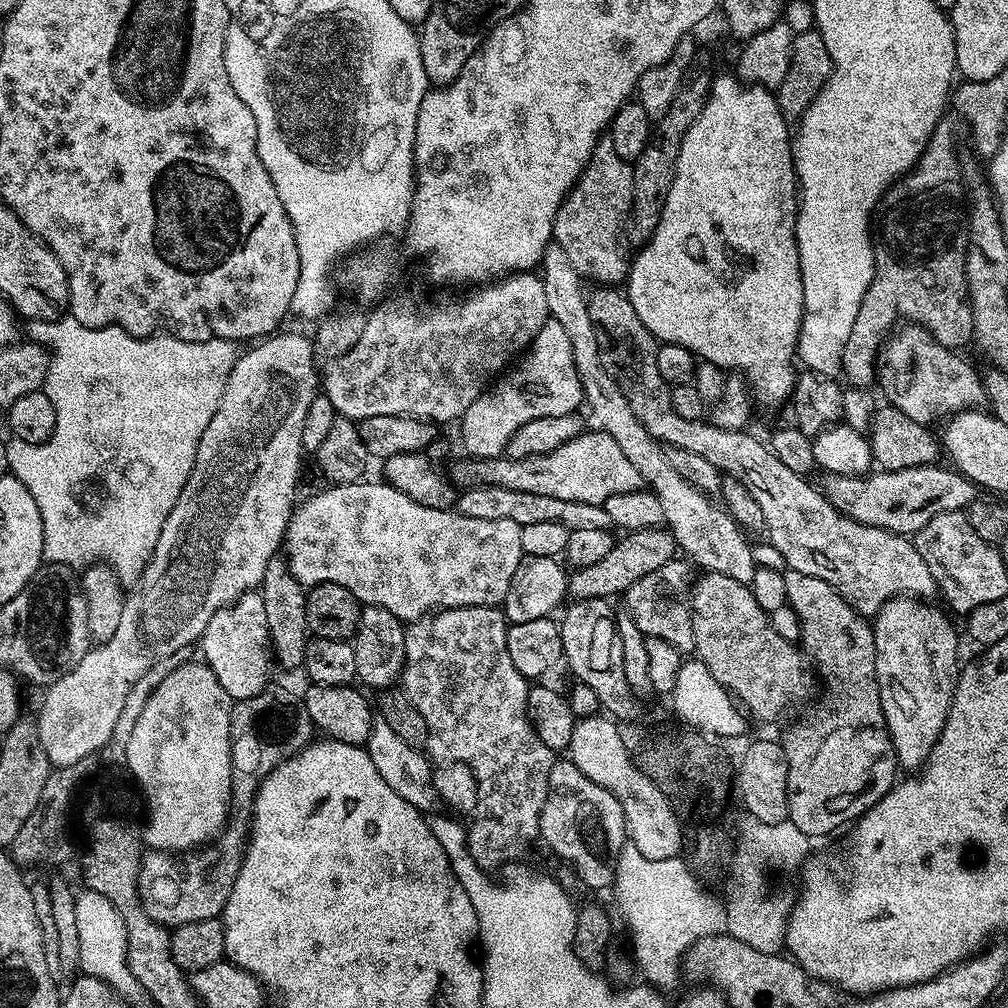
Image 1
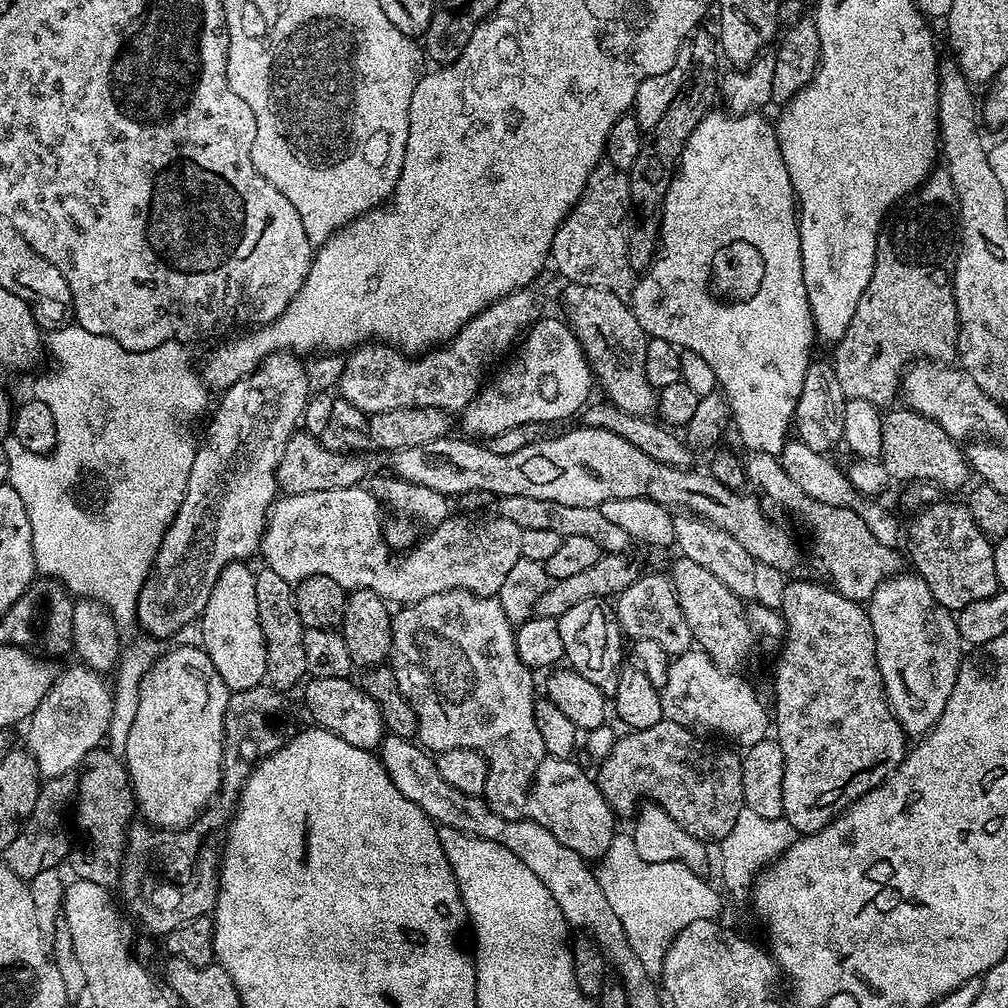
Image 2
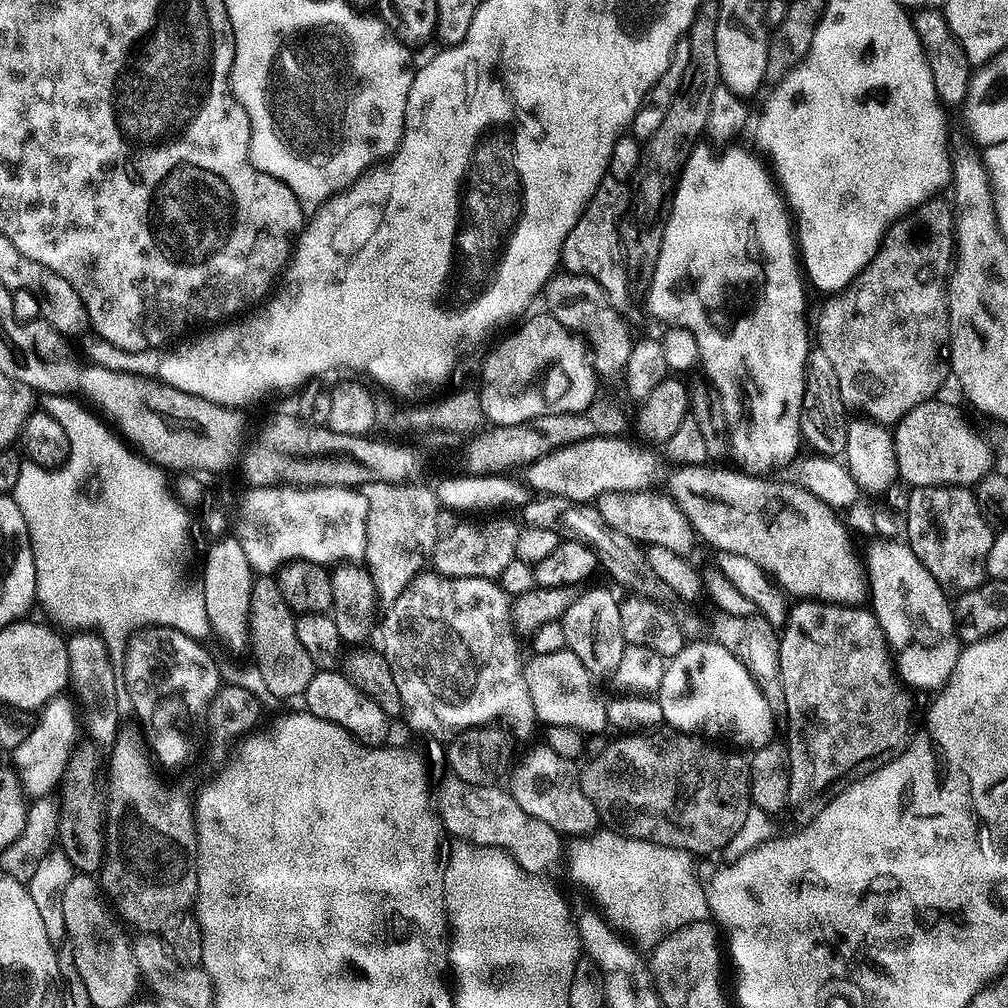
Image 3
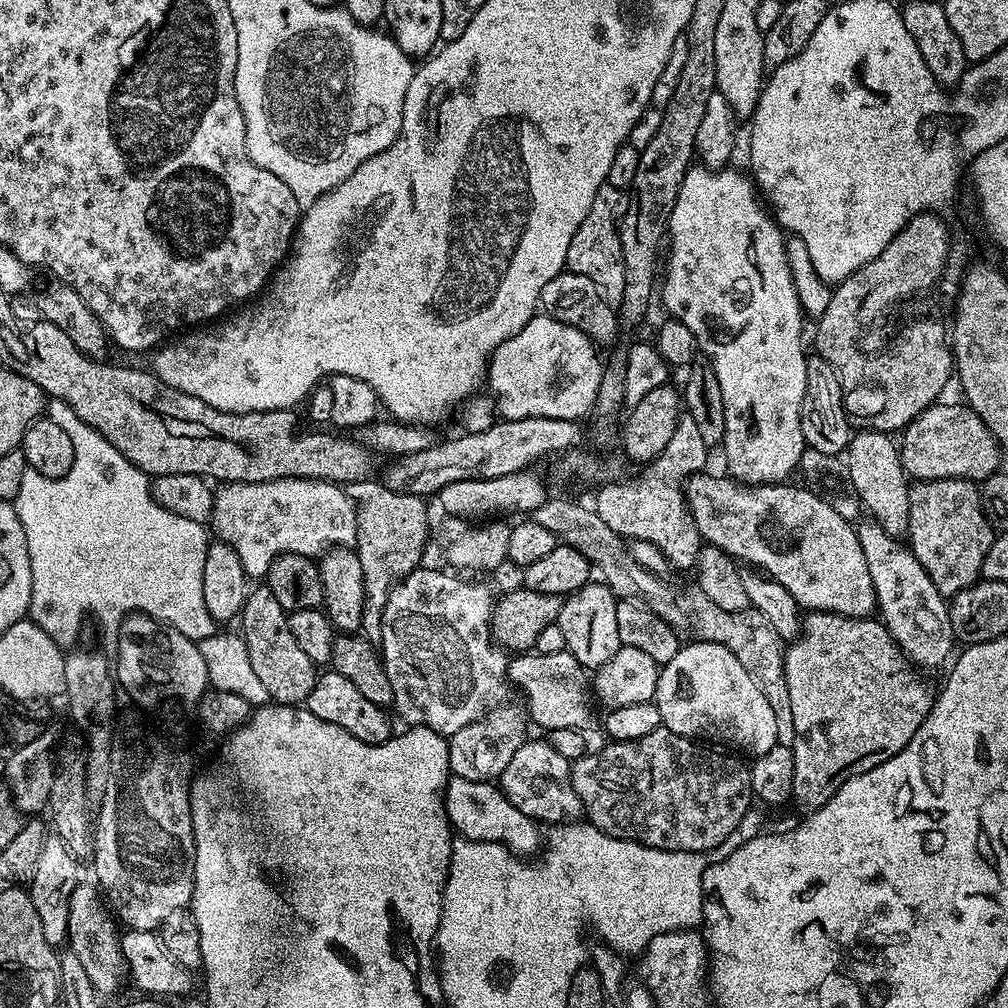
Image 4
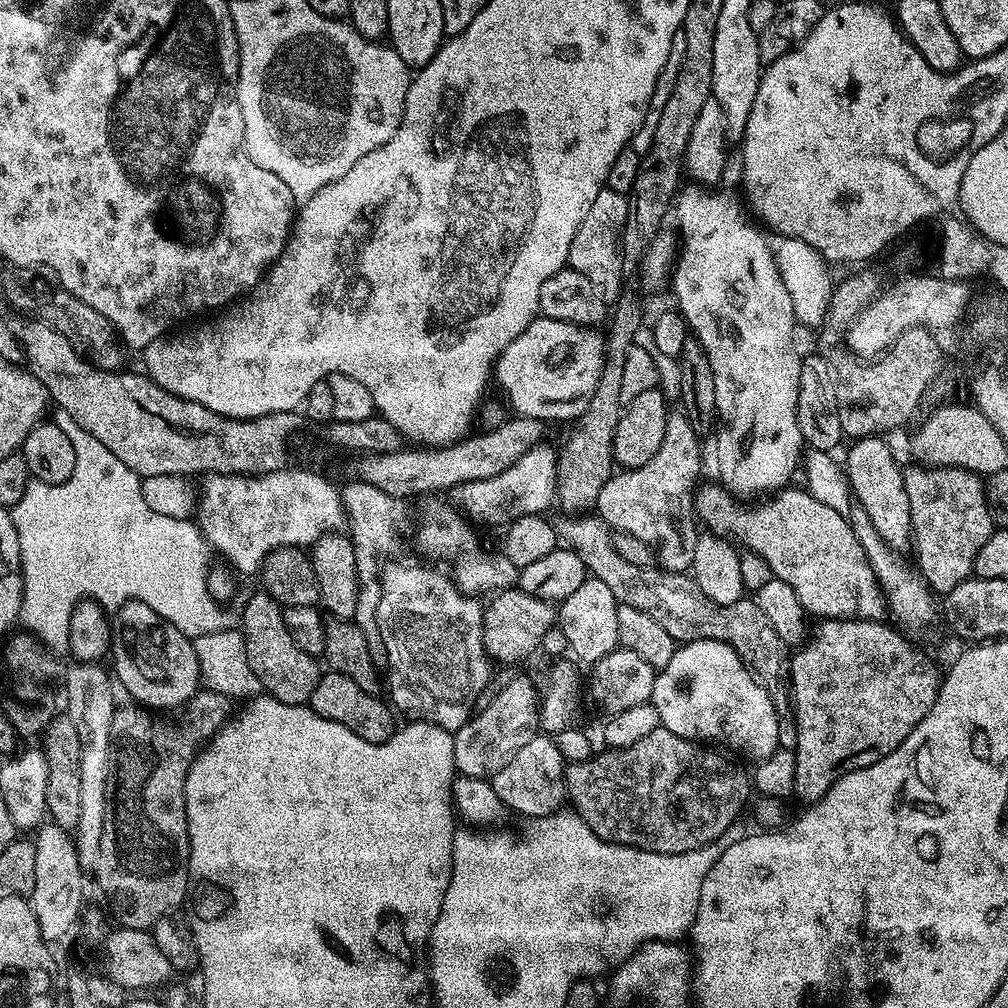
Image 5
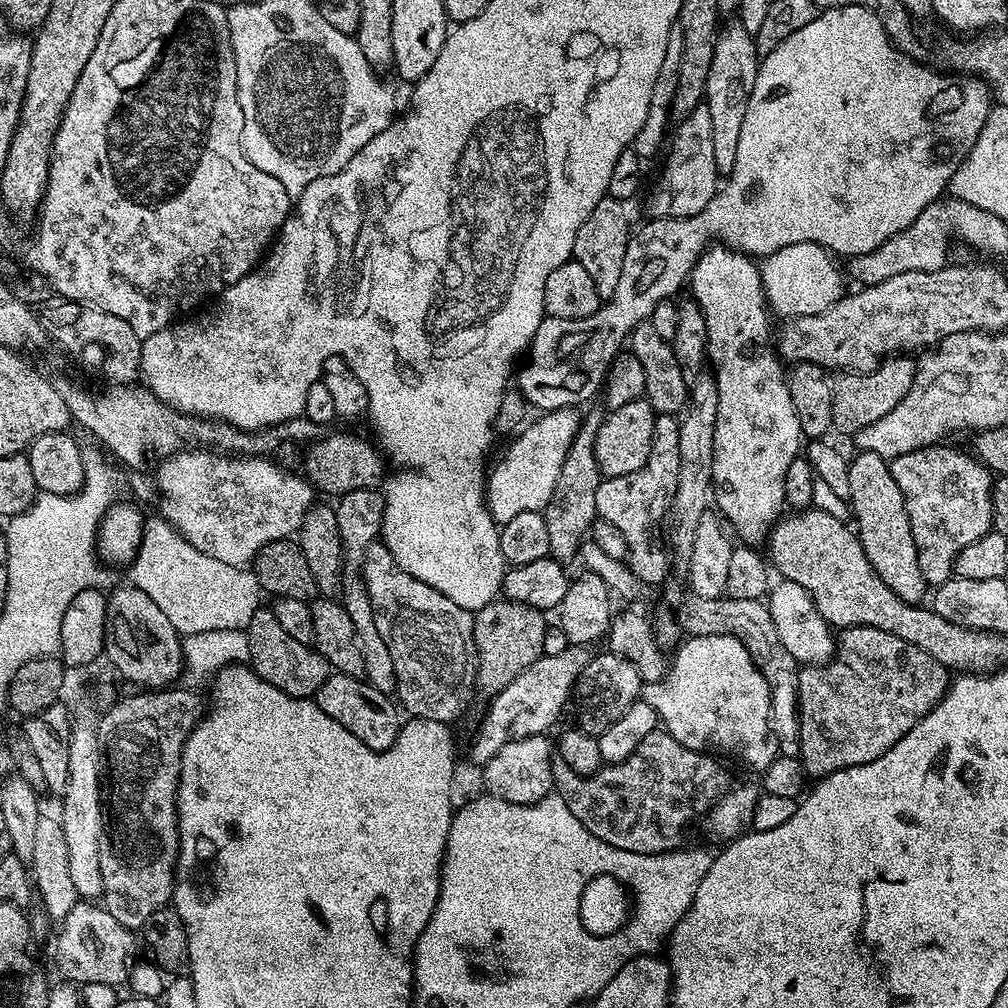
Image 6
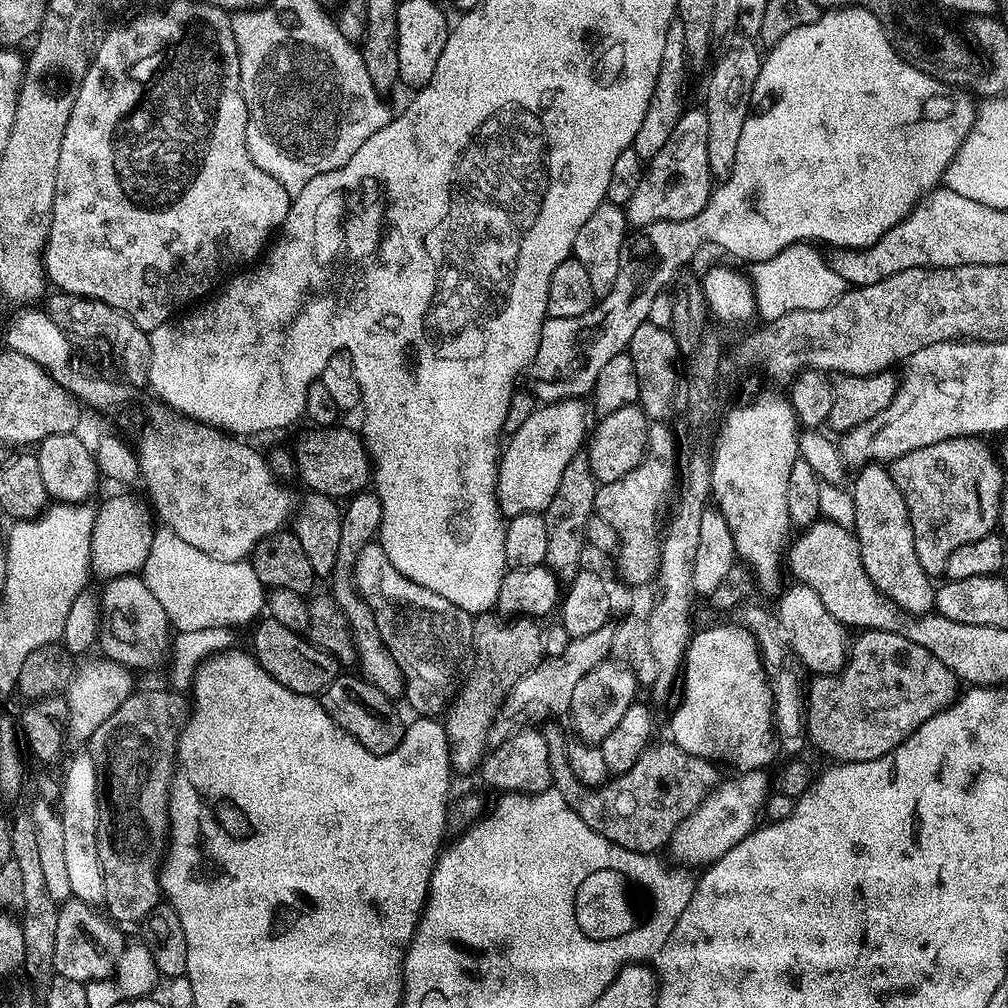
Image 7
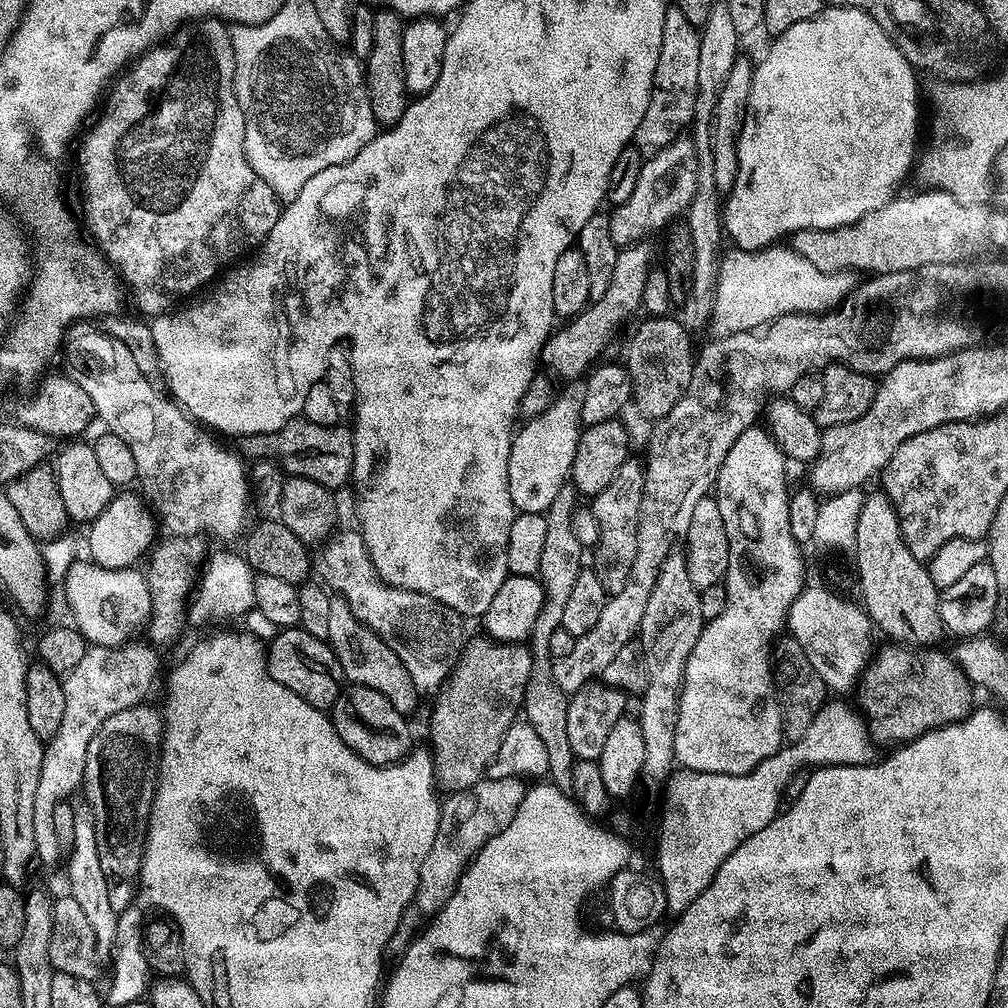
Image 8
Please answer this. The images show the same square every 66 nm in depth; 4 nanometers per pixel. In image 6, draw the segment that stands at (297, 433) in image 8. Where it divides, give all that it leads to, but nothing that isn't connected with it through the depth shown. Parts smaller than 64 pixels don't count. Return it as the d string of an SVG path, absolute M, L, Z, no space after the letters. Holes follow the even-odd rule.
M332 432L314 441L304 452L303 475L317 493L325 492L331 498L350 494L350 490L379 489L386 476L386 460L379 447L369 440L351 436L348 432Z

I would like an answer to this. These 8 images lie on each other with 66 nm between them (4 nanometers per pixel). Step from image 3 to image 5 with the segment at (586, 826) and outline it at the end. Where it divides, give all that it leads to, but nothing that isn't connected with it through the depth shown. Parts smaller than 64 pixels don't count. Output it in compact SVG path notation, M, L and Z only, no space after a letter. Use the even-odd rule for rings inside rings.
M538 734L534 738L530 738L530 742L526 742L526 746L522 746L522 750L518 750L518 754L514 754L514 758L510 758L510 762L506 762L506 766L502 766L502 770L498 770L498 774L494 774L490 777L490 783L497 801L499 801L503 807L505 804L510 811L517 812L518 815L524 816L520 818L549 816L552 812L561 811L562 805L565 803L565 771L566 761L562 758L555 739L553 739L551 735Z

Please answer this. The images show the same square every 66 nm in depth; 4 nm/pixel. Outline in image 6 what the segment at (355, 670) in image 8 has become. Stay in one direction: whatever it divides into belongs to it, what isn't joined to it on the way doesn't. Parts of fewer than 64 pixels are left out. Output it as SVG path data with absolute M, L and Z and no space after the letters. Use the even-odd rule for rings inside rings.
M371 488L350 490L350 494L341 496L335 501L334 507L338 518L338 534L342 538L342 554L344 555L344 565L340 571L338 599L344 605L346 614L350 614L350 622L354 622L354 630L362 650L363 679L376 687L379 692L392 694L396 691L394 658L390 658L390 650L387 648L386 642L382 642L382 634L378 634L378 626L374 626L374 610L362 575L366 550L372 544L377 543L384 527L384 498L379 491Z

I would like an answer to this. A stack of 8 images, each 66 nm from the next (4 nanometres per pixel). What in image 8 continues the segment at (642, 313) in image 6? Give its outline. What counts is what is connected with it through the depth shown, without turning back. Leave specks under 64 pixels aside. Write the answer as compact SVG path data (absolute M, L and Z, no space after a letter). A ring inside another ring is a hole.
M651 239L637 240L635 244L623 245L616 253L614 274L610 286L602 298L592 300L583 312L571 317L565 328L557 327L540 352L539 363L549 368L557 380L569 382L581 379L601 359L600 355L608 348L608 343L620 332L620 327L642 308L642 294L646 290L646 280L654 271L652 263L656 260L656 248Z

